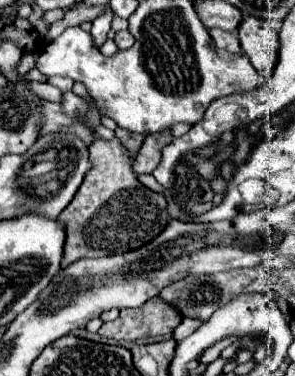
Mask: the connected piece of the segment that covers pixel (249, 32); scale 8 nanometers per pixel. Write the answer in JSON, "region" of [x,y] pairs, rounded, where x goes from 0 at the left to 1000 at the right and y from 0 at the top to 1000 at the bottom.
{"region":[[[831,45],[803,72],[803,93],[824,141],[844,152],[871,194],[885,205],[912,205],[939,168],[939,130],[946,130],[939,82],[925,82],[919,66],[892,51]]]}

